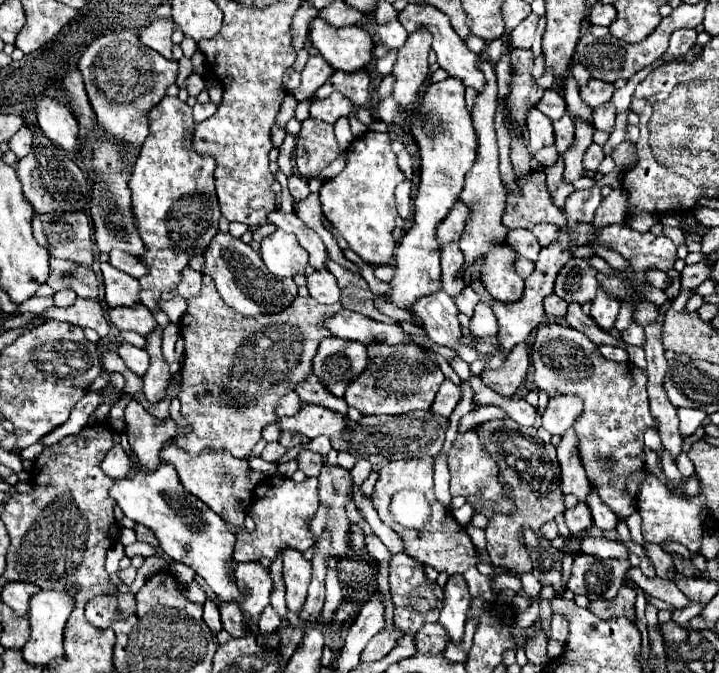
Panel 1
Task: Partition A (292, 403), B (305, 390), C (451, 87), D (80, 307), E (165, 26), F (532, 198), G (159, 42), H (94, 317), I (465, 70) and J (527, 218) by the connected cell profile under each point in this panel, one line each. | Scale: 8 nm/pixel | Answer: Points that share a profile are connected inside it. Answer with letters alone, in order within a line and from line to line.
A
B
C
D H
E G
F J
I

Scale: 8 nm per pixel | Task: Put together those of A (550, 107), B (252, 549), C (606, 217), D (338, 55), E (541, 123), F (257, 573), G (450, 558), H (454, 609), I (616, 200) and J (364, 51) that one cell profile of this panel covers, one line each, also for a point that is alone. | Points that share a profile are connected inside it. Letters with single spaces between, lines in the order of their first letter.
A
B
C I
D J
E
F
G
H

